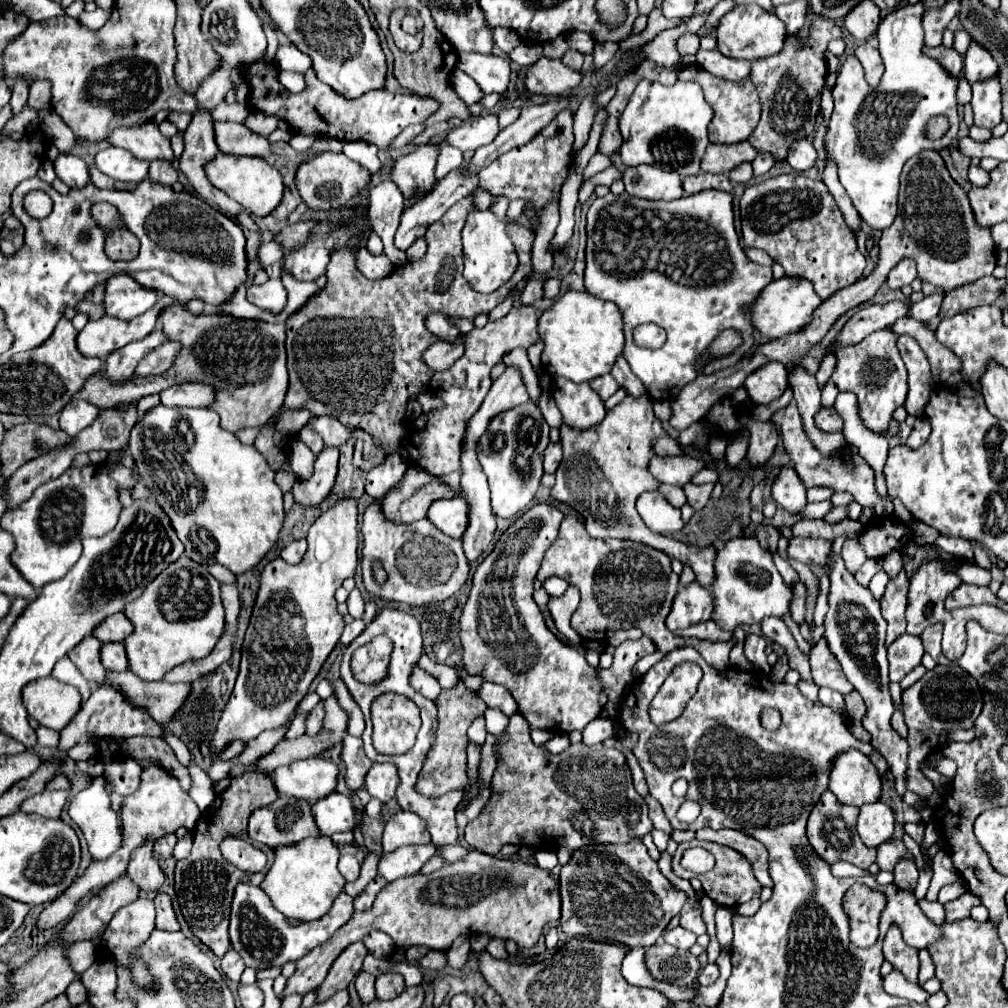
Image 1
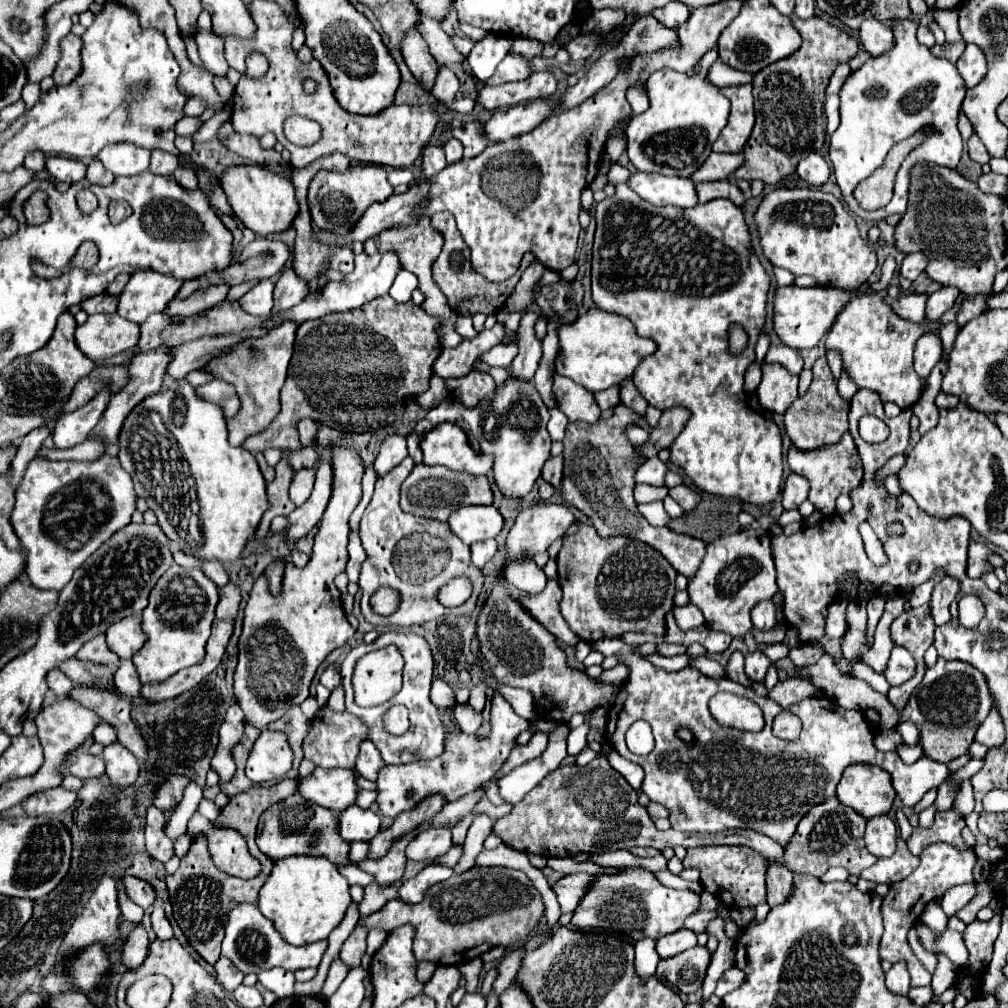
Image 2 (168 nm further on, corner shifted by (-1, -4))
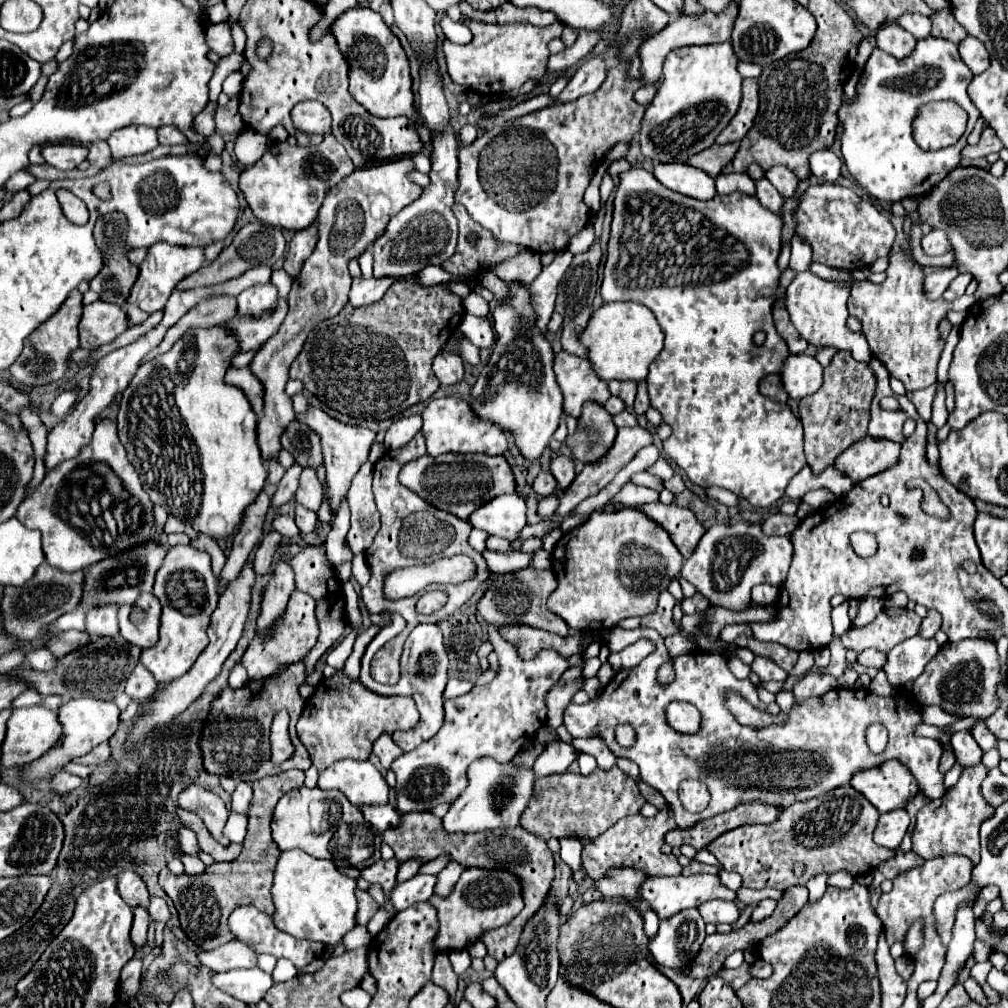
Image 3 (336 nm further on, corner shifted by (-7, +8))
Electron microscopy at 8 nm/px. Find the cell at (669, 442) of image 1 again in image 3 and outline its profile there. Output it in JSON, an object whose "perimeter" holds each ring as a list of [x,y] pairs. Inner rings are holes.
{"perimeter":[[[621,411],[621,413],[613,415],[613,423],[617,427],[635,427],[637,425],[637,419],[635,419],[635,415],[631,415],[627,411]]]}

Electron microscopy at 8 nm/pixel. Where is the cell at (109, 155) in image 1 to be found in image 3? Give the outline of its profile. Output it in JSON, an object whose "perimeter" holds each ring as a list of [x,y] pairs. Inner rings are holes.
{"perimeter":[[[127,125],[123,129],[117,129],[107,139],[111,147],[113,157],[129,157],[129,155],[141,155],[151,149],[155,149],[157,143],[157,129],[147,125]]]}

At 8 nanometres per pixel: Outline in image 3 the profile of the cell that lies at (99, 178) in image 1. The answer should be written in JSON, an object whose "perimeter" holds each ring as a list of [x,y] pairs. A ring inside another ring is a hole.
{"perimeter":[[[95,141],[95,143],[91,143],[91,147],[89,147],[89,157],[87,157],[87,159],[91,161],[91,165],[107,167],[107,165],[109,165],[109,159],[111,159],[107,141]]]}

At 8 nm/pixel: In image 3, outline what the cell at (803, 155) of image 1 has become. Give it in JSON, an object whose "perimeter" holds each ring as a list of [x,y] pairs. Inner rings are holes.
{"perimeter":[[[825,149],[825,151],[815,151],[811,155],[811,173],[821,179],[821,181],[827,181],[827,183],[833,183],[835,179],[841,177],[841,161],[839,157]]]}

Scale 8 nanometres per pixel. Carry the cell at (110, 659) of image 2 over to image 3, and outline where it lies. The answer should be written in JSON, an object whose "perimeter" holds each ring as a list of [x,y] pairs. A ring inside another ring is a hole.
{"perimeter":[[[103,605],[99,609],[87,609],[87,633],[91,637],[117,637],[117,605]]]}

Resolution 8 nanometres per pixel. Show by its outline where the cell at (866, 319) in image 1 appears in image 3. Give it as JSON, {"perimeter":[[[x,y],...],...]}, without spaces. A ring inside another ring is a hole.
{"perimeter":[[[955,267],[939,269],[939,271],[931,273],[931,275],[927,275],[927,277],[925,277],[925,293],[927,293],[927,297],[929,297],[929,299],[939,299],[939,297],[945,293],[947,285],[949,285],[957,275],[959,275],[959,271],[957,271]]]}

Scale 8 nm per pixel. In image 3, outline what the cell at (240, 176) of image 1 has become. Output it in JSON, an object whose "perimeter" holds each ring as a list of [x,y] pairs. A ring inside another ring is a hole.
{"perimeter":[[[331,135],[325,137],[323,143],[307,147],[291,147],[283,141],[271,143],[267,153],[255,165],[245,167],[239,177],[239,187],[259,221],[287,231],[301,231],[315,223],[327,189],[339,185],[339,181],[343,181],[343,177],[347,177],[353,169],[355,167],[347,151]]]}

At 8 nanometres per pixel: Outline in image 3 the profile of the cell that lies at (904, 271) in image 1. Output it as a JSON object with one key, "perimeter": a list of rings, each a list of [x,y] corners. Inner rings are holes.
{"perimeter":[[[933,229],[923,237],[923,251],[927,255],[945,255],[947,251],[951,251],[951,243],[941,229]]]}

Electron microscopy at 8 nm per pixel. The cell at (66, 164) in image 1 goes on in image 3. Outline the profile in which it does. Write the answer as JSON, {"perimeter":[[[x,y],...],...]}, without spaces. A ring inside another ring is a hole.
{"perimeter":[[[51,143],[41,147],[41,155],[47,165],[57,169],[75,169],[87,159],[87,147],[75,143]]]}

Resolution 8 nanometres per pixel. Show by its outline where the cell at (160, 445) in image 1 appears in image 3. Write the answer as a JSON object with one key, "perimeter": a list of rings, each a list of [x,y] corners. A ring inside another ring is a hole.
{"perimeter":[[[215,325],[209,329],[189,329],[167,353],[141,363],[129,387],[123,391],[117,415],[119,439],[151,501],[165,507],[169,515],[177,515],[183,523],[189,523],[213,539],[229,537],[235,531],[245,507],[255,501],[267,479],[267,469],[263,465],[255,433],[257,415],[243,389],[225,383],[225,373],[237,353],[239,345],[235,345],[235,337],[227,333],[227,327]],[[187,353],[195,353],[195,359],[187,377],[183,377],[183,373],[179,373],[179,365]]]}

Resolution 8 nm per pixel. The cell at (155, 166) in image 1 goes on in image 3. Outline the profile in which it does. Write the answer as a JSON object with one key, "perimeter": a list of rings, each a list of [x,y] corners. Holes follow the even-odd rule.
{"perimeter":[[[163,125],[157,129],[159,133],[159,143],[161,145],[181,145],[181,143],[187,143],[187,137],[175,129],[173,125]]]}

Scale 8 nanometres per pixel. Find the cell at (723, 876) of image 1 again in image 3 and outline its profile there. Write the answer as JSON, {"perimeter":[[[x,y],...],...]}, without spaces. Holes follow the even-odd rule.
{"perimeter":[[[841,785],[831,793],[813,797],[811,801],[799,801],[781,809],[779,817],[771,825],[741,825],[723,833],[719,839],[707,845],[723,865],[725,871],[735,871],[743,877],[743,885],[749,889],[789,889],[791,885],[805,885],[817,873],[833,875],[847,871],[853,877],[867,875],[877,869],[879,863],[895,857],[895,851],[875,845],[873,831],[879,819],[879,811],[851,785]],[[795,861],[807,865],[805,879],[795,877],[791,867]]]}

